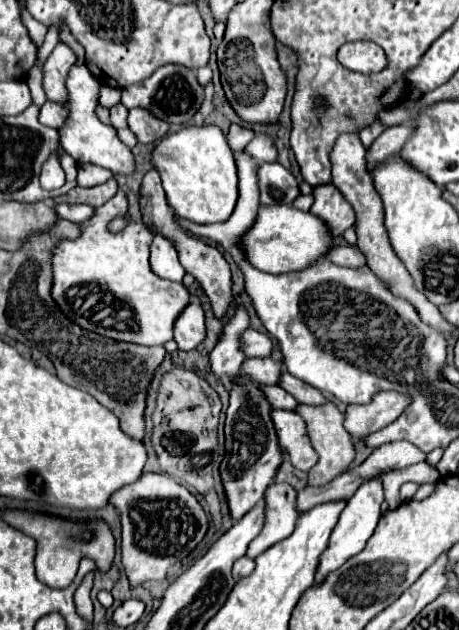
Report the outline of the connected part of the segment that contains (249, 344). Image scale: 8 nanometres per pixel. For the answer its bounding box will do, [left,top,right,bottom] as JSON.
[239,328,271,358]

